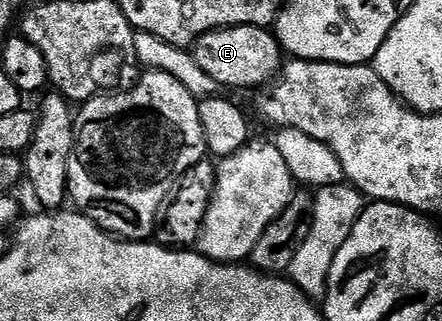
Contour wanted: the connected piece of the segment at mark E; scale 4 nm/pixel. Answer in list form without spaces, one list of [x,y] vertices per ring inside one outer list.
[[[235,25],[229,29],[215,29],[206,35],[202,35],[196,40],[195,45],[190,49],[192,58],[216,81],[217,86],[224,87],[229,85],[232,89],[256,89],[267,86],[269,83],[277,80],[282,66],[286,61],[286,54],[280,48],[280,40],[271,28],[263,29],[257,25]]]

